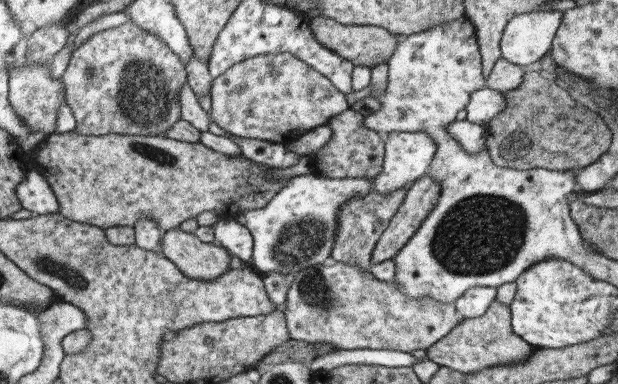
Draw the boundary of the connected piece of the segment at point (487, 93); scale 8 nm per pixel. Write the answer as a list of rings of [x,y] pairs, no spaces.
[[[485,82],[481,89],[473,91],[469,96],[469,102],[463,110],[466,115],[464,121],[486,130],[489,121],[493,121],[499,113],[503,113],[503,91],[489,89]]]

